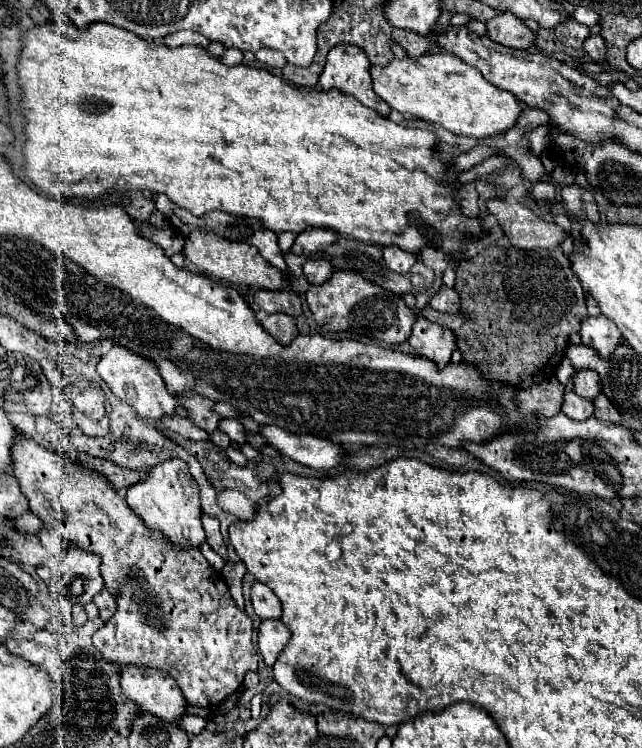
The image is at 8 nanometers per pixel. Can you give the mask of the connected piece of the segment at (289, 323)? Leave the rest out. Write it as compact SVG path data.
M276 312L276 314L268 314L262 320L262 326L282 344L288 344L298 332L296 332L296 318L284 312Z

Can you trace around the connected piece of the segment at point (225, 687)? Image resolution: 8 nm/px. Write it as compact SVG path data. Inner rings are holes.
M18 432L12 474L30 500L30 510L46 528L56 530L70 544L102 556L102 578L106 580L106 590L114 594L118 610L92 638L98 652L104 660L118 666L138 664L168 672L178 682L190 706L212 708L222 704L222 698L228 698L243 685L246 672L258 670L258 652L252 644L252 618L236 606L222 574L208 564L200 548L174 548L174 544L166 544L162 534L146 528L142 518L114 492L106 476L76 462L60 462L62 458L56 452L46 450L28 434Z

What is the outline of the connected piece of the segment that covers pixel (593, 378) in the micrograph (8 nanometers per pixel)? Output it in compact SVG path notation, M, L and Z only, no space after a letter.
M576 370L574 374L574 392L586 400L594 400L602 392L602 382L598 372Z

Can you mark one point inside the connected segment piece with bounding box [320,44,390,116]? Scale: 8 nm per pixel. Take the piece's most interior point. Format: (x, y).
(350, 73)

